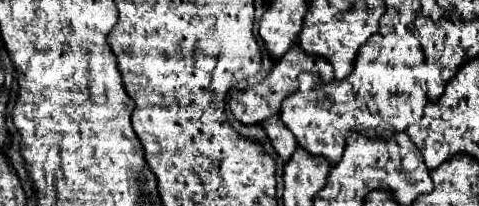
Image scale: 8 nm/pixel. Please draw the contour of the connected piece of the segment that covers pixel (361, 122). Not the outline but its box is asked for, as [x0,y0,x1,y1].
[280,32,428,166]

